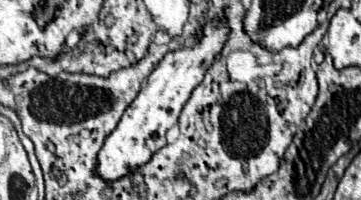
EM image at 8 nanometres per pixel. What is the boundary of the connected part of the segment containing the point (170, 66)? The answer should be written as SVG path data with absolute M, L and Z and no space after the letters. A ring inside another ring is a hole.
M212 21L204 27L202 37L194 41L192 47L182 47L170 51L152 75L142 85L136 99L124 111L116 129L106 137L96 163L96 175L106 183L114 183L124 175L136 171L140 165L146 165L152 155L166 145L166 131L178 123L178 115L188 101L192 89L204 79L206 69L212 65L216 55L222 51L222 45L228 37L228 29L224 21Z

